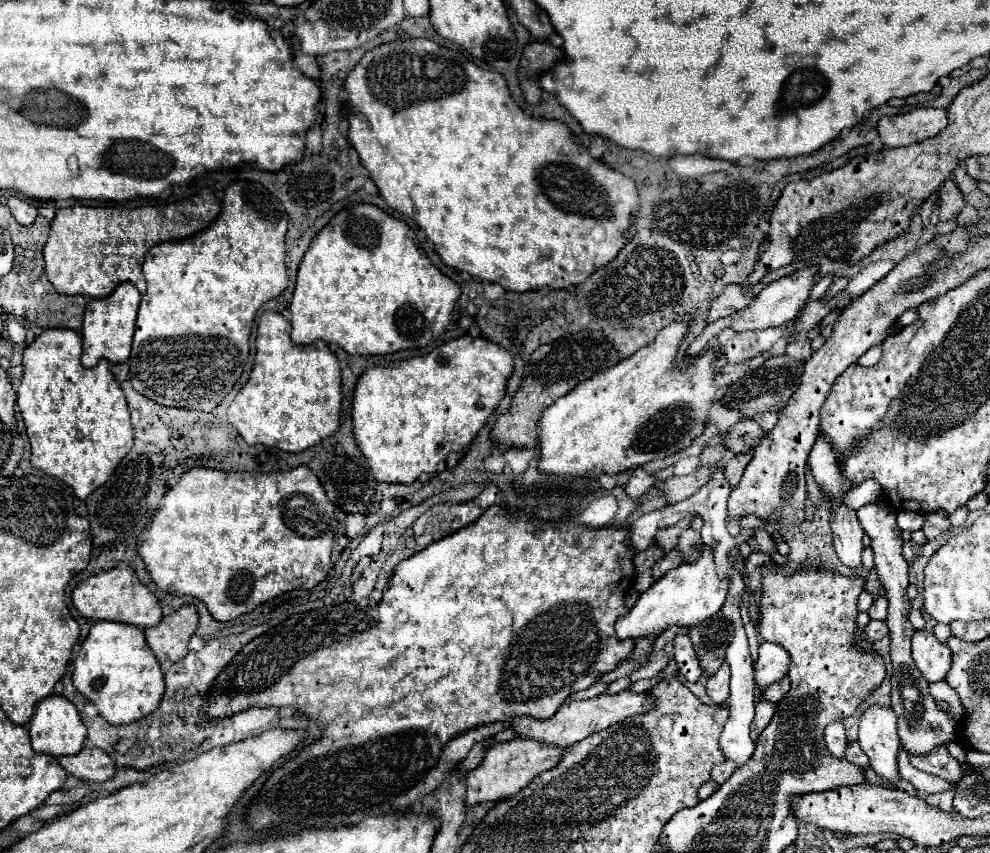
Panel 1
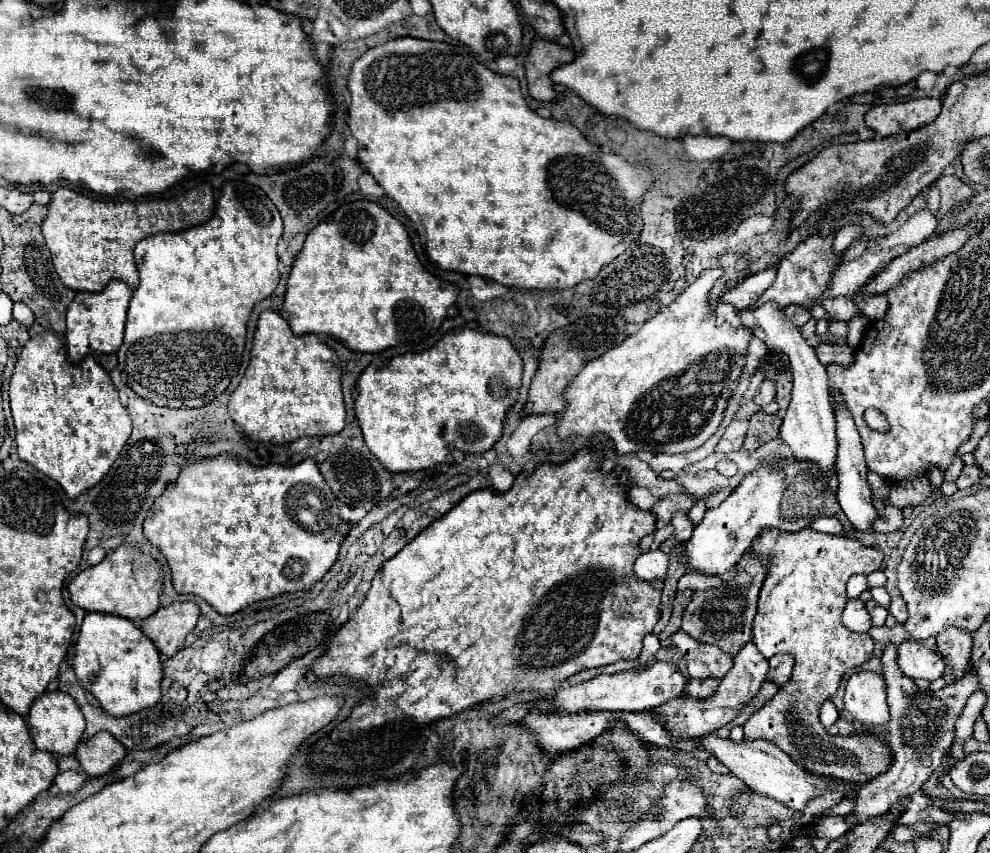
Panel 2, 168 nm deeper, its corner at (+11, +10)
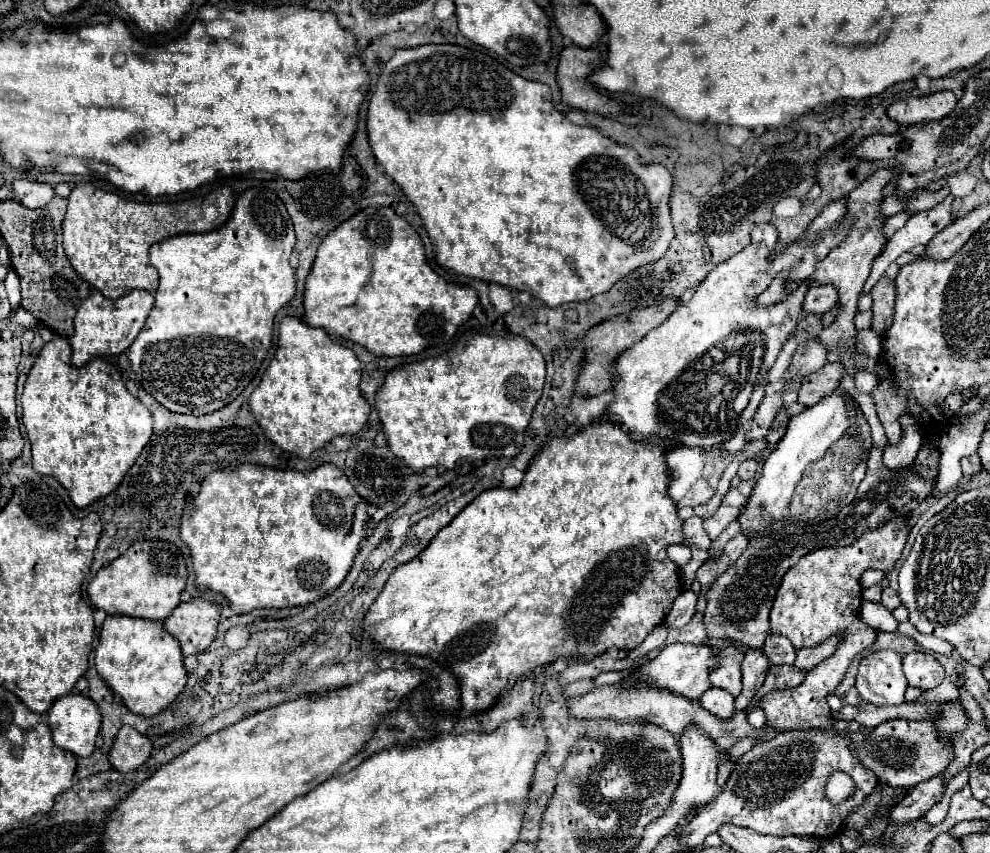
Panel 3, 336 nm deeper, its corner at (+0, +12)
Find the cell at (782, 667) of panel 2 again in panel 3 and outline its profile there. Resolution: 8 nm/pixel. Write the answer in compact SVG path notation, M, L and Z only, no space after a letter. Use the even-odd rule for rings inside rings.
M837 632L837 636L831 636L827 642L823 642L817 648L801 648L797 652L795 666L801 670L811 670L813 666L817 666L821 660L829 658L837 650L837 640L841 640L841 632Z

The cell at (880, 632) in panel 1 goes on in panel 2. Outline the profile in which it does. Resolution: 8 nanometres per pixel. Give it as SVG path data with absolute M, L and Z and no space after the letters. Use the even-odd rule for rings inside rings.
M874 600L866 602L866 608L868 608L868 614L870 614L870 618L872 618L872 624L874 624L874 626L884 626L888 612L886 612L882 606L878 606Z

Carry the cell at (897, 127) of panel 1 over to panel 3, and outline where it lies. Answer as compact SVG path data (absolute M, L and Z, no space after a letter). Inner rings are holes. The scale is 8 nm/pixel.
M943 90L919 98L907 98L891 104L887 108L887 114L891 120L909 126L909 124L919 124L919 122L929 122L929 120L941 120L947 116L957 104L957 98L953 92Z

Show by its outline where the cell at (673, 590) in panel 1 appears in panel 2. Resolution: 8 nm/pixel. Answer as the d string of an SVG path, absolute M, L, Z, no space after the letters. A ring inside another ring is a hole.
M782 462L782 466L756 468L720 506L706 510L704 520L694 528L692 538L686 544L680 544L680 564L686 572L722 576L740 562L742 554L750 548L750 542L766 528L798 532L820 516L838 516L844 532L852 533L854 526L840 512L838 502L834 502L834 496L826 486L828 478L822 478L822 472L816 470L812 462Z

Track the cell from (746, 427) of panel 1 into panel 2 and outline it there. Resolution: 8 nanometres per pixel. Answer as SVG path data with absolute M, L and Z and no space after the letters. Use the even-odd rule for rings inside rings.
M756 412L748 420L748 432L744 438L742 448L746 450L756 450L762 444L778 438L778 430L782 424L782 418L776 414L766 414L766 412Z

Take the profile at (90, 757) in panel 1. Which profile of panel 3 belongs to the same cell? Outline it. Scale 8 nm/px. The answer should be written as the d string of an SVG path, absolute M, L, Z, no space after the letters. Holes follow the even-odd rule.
M123 726L109 752L109 760L115 770L129 772L139 768L151 756L151 750L153 750L153 744L147 736L139 734L131 726Z

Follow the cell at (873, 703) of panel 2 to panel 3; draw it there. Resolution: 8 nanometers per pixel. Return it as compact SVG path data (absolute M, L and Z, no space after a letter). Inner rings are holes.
M877 650L867 654L857 672L859 696L877 706L901 704L907 680L901 670L901 656L895 650Z

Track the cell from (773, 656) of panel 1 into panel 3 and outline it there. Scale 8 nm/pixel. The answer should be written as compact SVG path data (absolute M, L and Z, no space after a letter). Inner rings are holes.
M749 650L741 662L741 672L743 672L743 692L735 700L737 712L747 710L751 698L757 694L757 690L763 686L763 680L769 672L769 660L761 650Z

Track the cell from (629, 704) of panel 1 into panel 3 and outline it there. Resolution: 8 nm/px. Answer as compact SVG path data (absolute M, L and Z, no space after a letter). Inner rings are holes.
M669 644L665 650L661 650L661 654L655 660L645 662L635 676L625 678L623 682L625 684L627 682L649 682L657 688L667 688L671 692L677 692L677 694L683 694L687 698L697 700L705 690L711 688L709 672L715 666L717 666L717 652L707 644L701 644L701 646L695 646L695 644Z

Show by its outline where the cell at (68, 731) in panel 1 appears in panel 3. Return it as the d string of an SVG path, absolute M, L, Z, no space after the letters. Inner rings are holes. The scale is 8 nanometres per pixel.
M77 692L61 696L49 710L49 728L59 748L75 756L91 756L101 728L97 704Z

